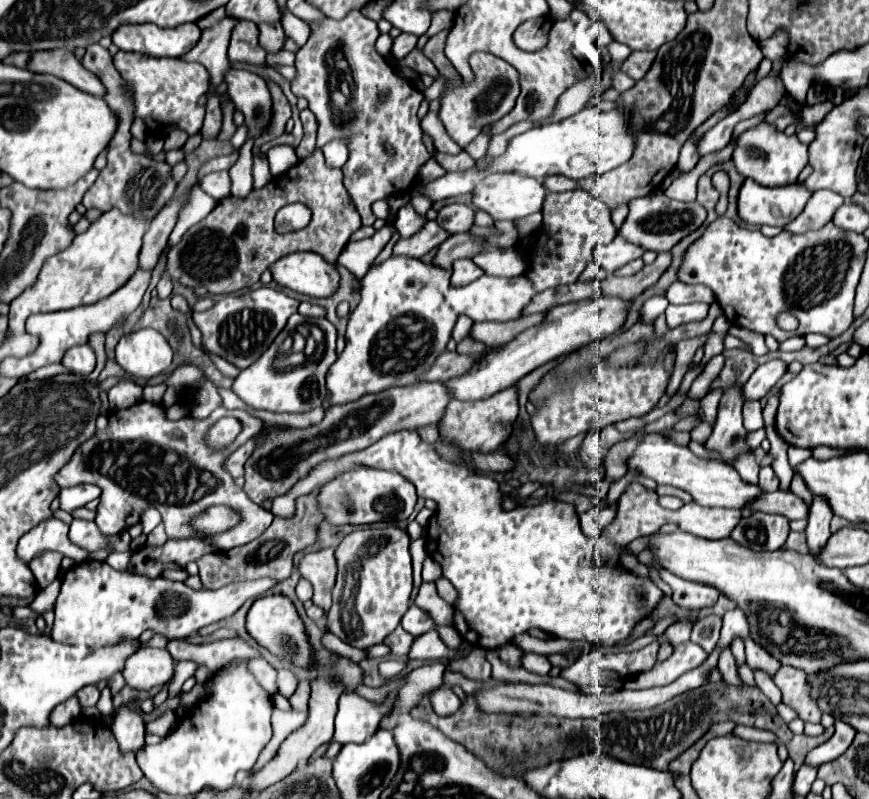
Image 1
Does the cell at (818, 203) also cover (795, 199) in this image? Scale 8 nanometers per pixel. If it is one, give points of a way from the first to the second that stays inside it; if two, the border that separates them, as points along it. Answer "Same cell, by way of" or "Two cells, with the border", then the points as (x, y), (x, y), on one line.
Two cells, with the border (783, 228), (791, 220), (794, 220), (801, 213), (801, 210), (804, 210), (808, 199), (812, 196), (812, 192)

